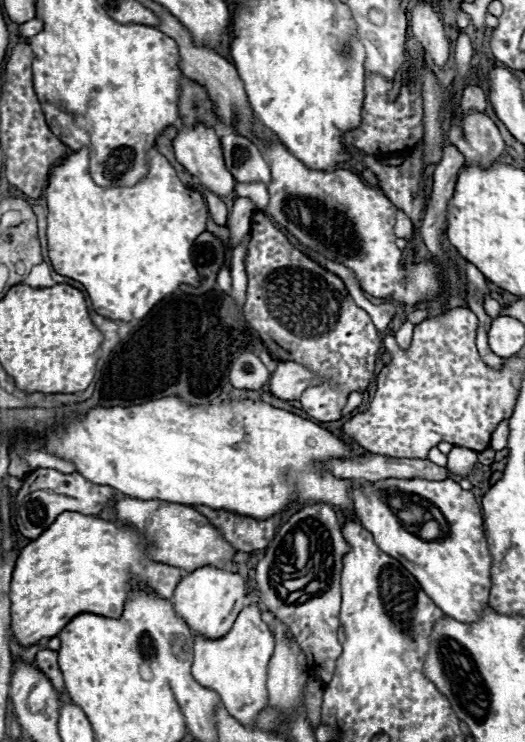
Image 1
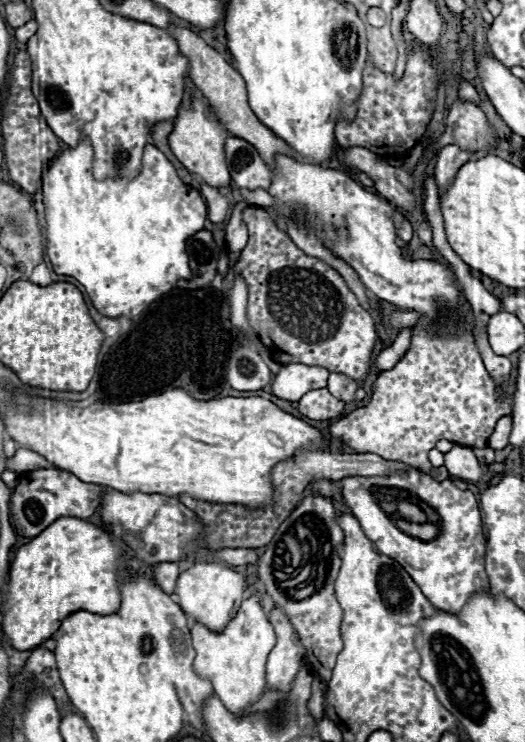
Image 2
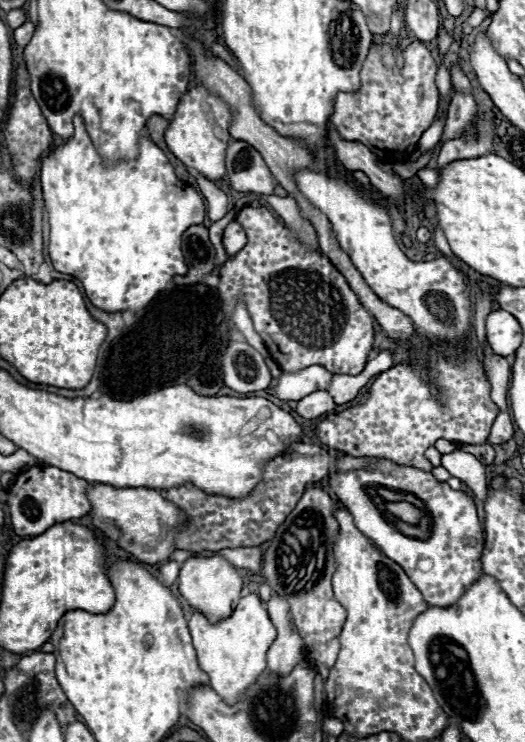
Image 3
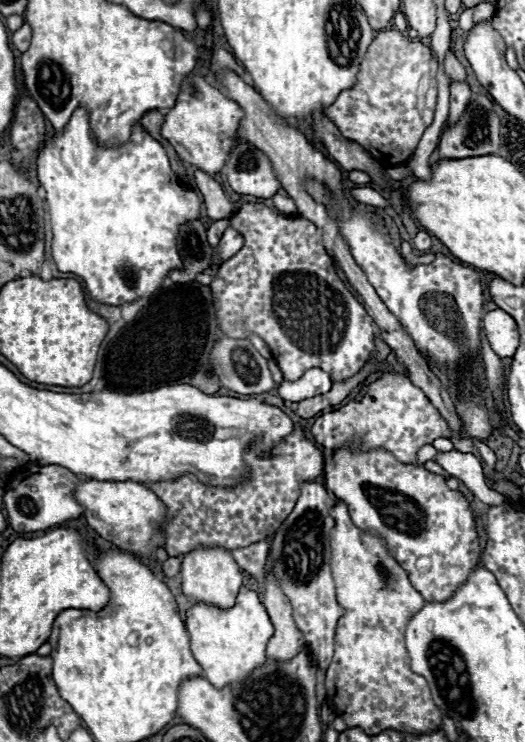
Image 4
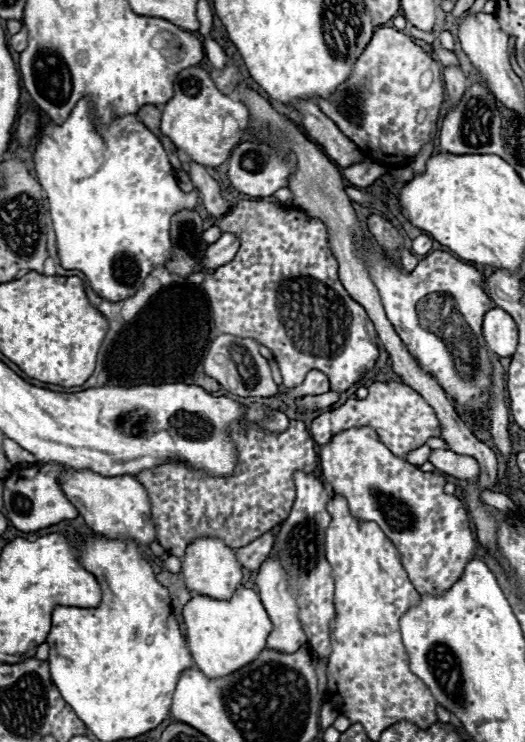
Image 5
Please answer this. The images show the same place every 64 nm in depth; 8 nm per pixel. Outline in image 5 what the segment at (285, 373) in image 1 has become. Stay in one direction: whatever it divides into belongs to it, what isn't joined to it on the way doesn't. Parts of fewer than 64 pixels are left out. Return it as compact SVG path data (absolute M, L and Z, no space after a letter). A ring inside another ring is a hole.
M312 370L308 372L306 380L296 386L296 388L290 388L286 390L292 398L300 398L300 396L318 396L318 394L324 394L330 390L330 384L328 384L328 376L320 370Z

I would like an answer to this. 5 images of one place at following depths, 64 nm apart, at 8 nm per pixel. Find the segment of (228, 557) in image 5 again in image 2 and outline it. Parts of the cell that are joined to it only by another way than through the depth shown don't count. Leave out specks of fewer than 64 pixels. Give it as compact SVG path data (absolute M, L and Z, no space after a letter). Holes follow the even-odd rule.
M212 560L212 562L192 562L180 576L176 584L176 596L178 604L184 612L188 612L194 620L202 622L204 626L212 630L224 628L232 616L236 616L236 608L242 602L244 592L244 576L236 570Z

